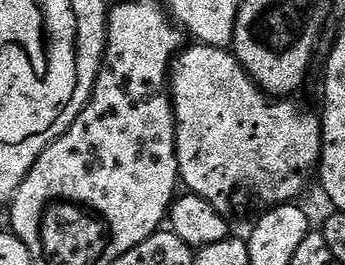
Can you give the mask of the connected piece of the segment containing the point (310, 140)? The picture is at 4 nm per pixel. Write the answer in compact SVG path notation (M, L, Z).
M204 45L184 46L180 50L177 58L171 64L171 73L169 76L169 90L171 93L171 104L175 110L175 159L179 163L179 178L182 186L186 188L190 194L200 195L205 201L209 201L209 205L213 205L224 213L230 212L231 194L239 191L242 187L248 187L261 202L267 203L263 205L278 205L280 203L295 203L298 195L306 189L306 179L312 178L313 172L319 166L319 156L323 154L323 124L320 116L315 115L311 111L302 111L297 104L291 103L295 101L280 101L278 98L272 97L267 92L261 90L254 81L251 80L247 70L239 64L239 60L235 58L230 50L222 47L211 47Z

